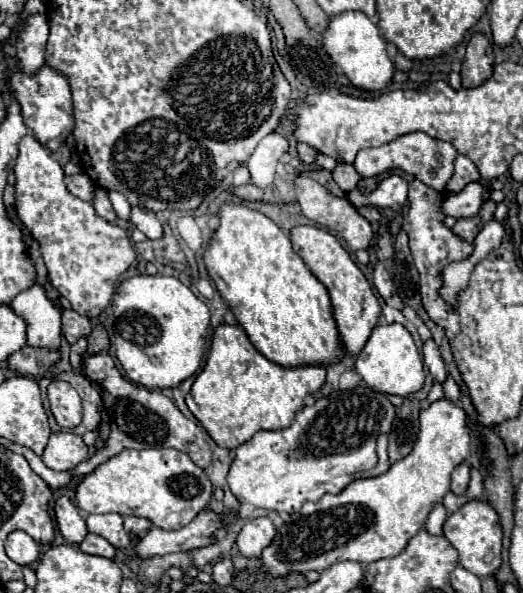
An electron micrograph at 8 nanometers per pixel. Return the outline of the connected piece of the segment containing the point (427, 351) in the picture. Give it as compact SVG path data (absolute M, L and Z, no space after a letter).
M429 338L429 340L423 344L423 360L425 360L429 372L433 374L433 378L439 380L439 382L445 382L445 378L447 378L447 370L445 370L441 352L439 352L437 344L433 342L433 338Z

